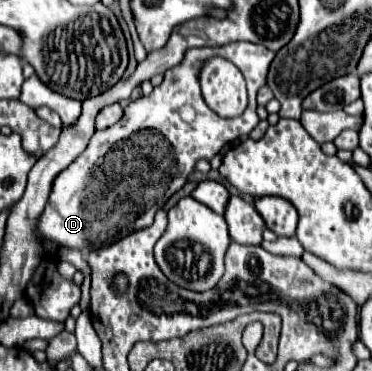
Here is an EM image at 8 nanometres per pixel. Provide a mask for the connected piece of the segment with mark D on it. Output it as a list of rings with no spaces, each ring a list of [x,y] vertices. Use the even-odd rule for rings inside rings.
[[[244,41],[226,47],[188,49],[184,61],[164,73],[162,85],[154,87],[148,97],[132,101],[114,127],[96,131],[86,151],[56,177],[46,209],[38,221],[40,239],[50,239],[62,247],[74,247],[88,253],[118,241],[118,225],[120,239],[132,231],[150,227],[156,211],[164,207],[170,195],[182,189],[200,157],[212,159],[226,143],[248,135],[258,125],[256,93],[266,85],[266,73],[272,59],[274,51]],[[214,55],[232,61],[246,79],[248,107],[240,117],[222,119],[202,99],[198,67]],[[182,105],[192,105],[192,121],[182,119]]]

